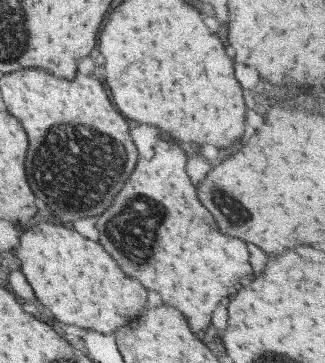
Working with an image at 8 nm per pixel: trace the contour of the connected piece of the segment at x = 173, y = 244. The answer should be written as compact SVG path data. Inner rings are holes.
M162 140L154 152L152 160L138 160L122 192L98 218L100 244L112 258L116 254L124 274L158 292L164 304L178 308L192 332L206 332L212 312L222 298L242 278L252 274L248 248L246 242L220 234L212 214L198 202L196 188L184 174L184 150Z

